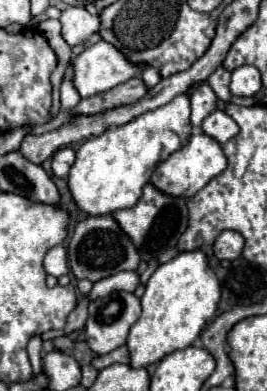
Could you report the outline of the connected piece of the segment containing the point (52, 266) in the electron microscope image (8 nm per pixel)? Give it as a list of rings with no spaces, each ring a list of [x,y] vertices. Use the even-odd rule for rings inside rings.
[[[53,247],[47,255],[45,255],[45,261],[43,261],[43,267],[49,275],[53,277],[61,277],[65,275],[69,269],[67,269],[67,255],[65,255],[65,249],[63,247]]]

